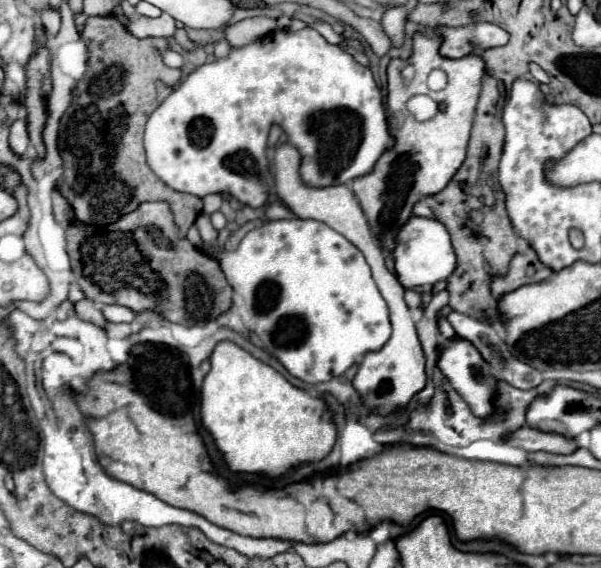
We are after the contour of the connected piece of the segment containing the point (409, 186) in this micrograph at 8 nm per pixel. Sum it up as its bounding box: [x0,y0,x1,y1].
[351,30,485,250]

